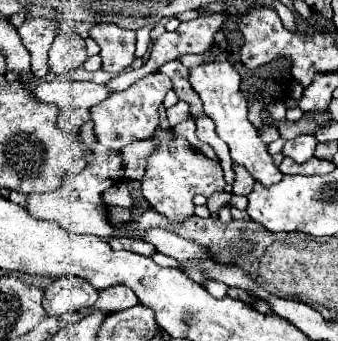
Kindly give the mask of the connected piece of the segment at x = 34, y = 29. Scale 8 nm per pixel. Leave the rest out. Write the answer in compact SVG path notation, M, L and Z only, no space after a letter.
M32 16L18 26L22 44L32 56L32 72L36 78L44 78L48 70L48 48L56 36L56 22L52 18Z

